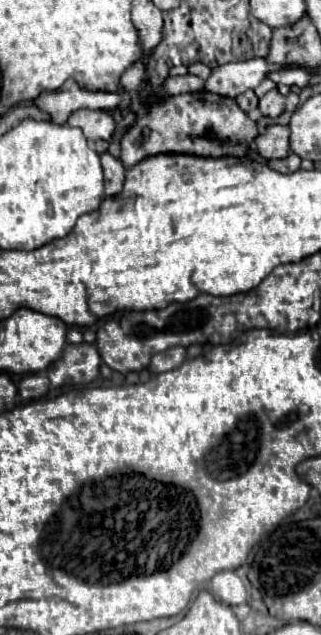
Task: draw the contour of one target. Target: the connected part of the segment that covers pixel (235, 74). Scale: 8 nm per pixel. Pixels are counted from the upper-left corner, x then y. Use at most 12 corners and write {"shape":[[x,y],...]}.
{"shape":[[265,57],[213,69],[205,89],[237,97],[255,89],[269,73],[297,63],[269,63]]}

